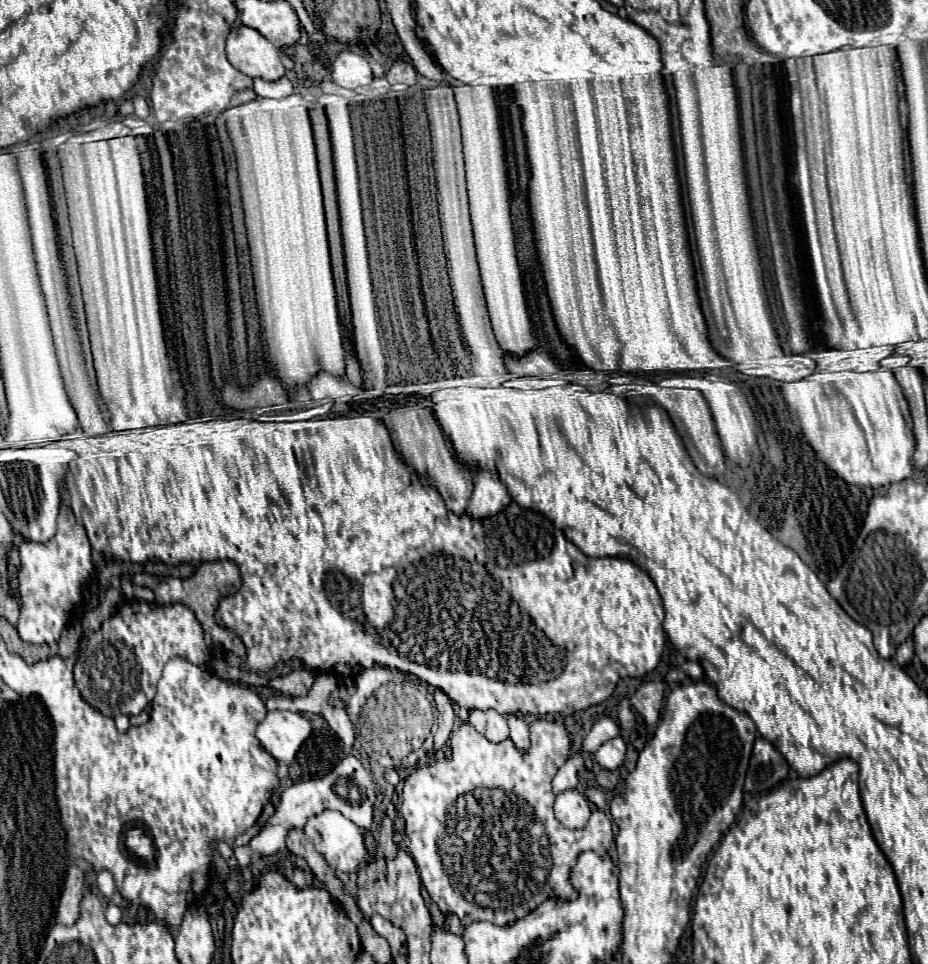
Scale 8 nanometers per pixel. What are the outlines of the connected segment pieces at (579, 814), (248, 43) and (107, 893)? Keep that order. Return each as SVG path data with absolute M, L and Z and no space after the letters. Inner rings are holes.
M566 790L558 794L554 812L556 812L557 820L570 829L583 828L590 818L588 800L578 790Z
M236 26L226 42L226 54L230 64L250 78L262 78L276 82L286 74L278 50L258 30L248 26Z
M102 870L98 872L98 878L96 878L96 884L98 884L98 890L104 898L110 898L114 894L114 878L108 870Z

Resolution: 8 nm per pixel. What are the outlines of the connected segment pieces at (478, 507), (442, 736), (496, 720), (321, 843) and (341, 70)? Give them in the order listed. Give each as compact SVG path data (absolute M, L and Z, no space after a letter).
M478 470L468 514L476 514L476 518L484 518L484 514L498 514L504 506L508 506L508 502L512 502L512 498L506 484L496 480L490 470Z
M436 690L434 692L434 700L436 700L436 708L438 708L438 730L436 730L436 740L434 740L434 748L442 748L444 742L448 740L450 732L452 732L452 726L454 726L454 720L456 715L454 710L452 710L452 702L450 698Z
M472 710L470 712L470 724L484 734L490 742L504 742L510 738L510 728L506 716L498 714L496 710Z
M324 810L312 816L304 832L326 862L340 872L358 870L360 862L366 858L362 830L336 810Z
M344 50L336 56L336 60L330 66L332 72L332 80L344 88L358 88L358 86L366 86L374 80L370 62L362 56L356 54L352 50Z

